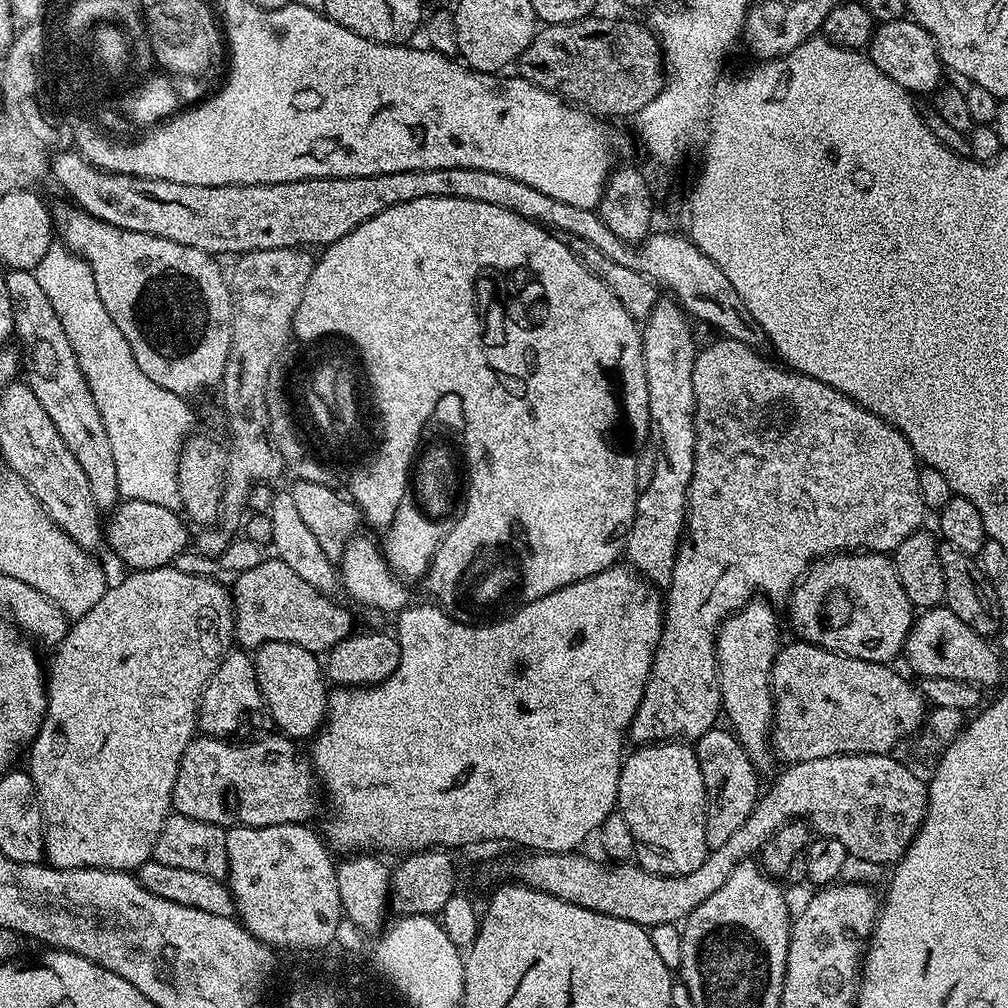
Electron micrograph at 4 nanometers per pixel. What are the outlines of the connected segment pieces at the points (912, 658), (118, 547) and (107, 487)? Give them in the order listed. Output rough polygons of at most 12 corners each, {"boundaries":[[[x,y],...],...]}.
{"boundaries":[[[947,606],[913,619],[902,656],[920,678],[987,690],[991,643]],[[124,500],[106,544],[129,569],[171,565],[189,547],[179,511]],[[35,271],[3,275],[26,383],[97,509],[121,495],[106,426]]]}

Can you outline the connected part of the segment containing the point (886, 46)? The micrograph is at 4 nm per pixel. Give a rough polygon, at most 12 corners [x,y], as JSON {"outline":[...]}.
{"outline":[[911,18],[880,24],[866,52],[909,94],[941,87],[934,38]]}

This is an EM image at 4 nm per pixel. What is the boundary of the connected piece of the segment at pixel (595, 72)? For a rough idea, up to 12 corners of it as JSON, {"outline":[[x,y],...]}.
{"outline":[[632,20],[541,27],[519,75],[600,118],[664,88]]}

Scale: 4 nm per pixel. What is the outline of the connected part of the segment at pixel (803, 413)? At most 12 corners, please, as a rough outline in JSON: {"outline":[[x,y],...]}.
{"outline":[[716,338],[630,736],[721,719],[716,633],[926,515],[907,438]]}

